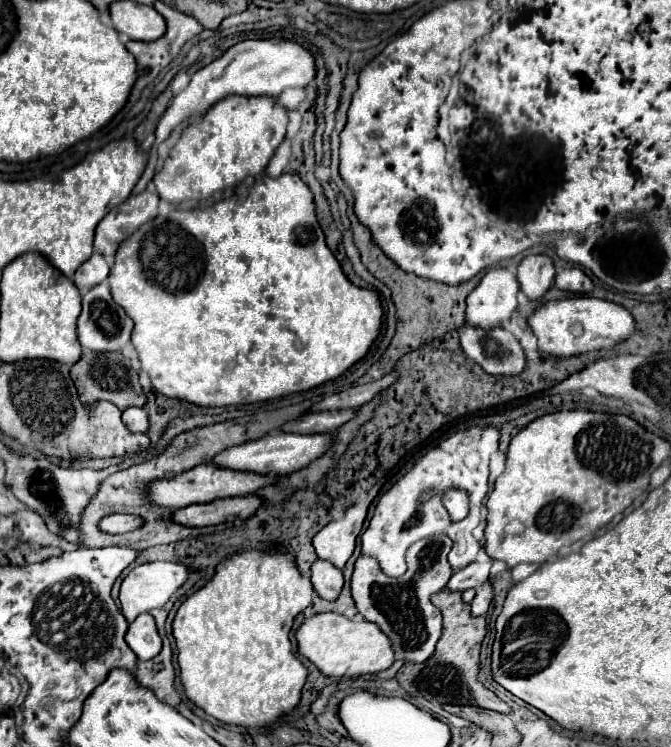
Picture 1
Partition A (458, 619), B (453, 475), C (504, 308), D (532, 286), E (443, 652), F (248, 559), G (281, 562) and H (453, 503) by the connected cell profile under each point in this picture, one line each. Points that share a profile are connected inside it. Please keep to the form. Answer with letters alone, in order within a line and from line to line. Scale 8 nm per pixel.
A E
B
C
D
F G
H

